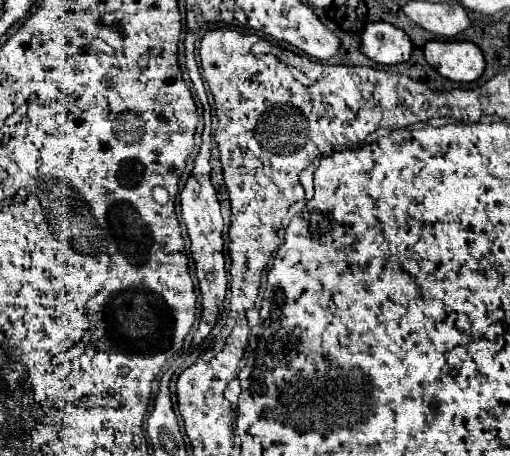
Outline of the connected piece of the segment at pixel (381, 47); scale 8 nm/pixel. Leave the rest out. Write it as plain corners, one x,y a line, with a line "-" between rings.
367,23
359,39
359,49
379,65
397,65
409,61
413,45
401,29
389,23

